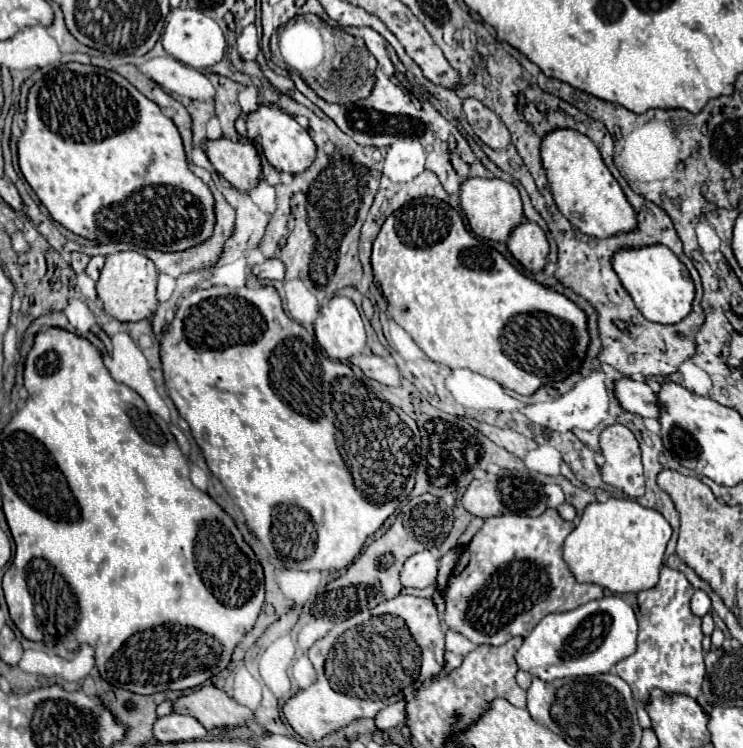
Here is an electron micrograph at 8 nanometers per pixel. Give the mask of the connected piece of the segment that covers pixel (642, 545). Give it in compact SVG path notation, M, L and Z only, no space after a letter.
M608 498L606 502L592 502L584 508L580 522L564 542L564 562L568 564L572 576L578 582L600 584L602 588L608 588L614 594L636 594L640 590L648 590L656 586L664 560L664 550L670 536L672 536L672 528L664 520L664 516L660 516L660 512L644 508L632 500Z

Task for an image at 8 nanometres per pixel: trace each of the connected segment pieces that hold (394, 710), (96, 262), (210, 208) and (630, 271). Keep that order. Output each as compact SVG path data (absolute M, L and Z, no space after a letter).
M400 700L400 702L390 704L384 710L380 710L376 716L376 724L378 724L378 728L392 728L392 726L402 724L404 718L406 718L406 700Z
M92 256L90 262L88 262L88 268L86 268L86 274L88 274L92 280L98 280L102 266L104 266L104 256Z
M76 62L62 64L60 68L48 72L40 82L36 82L28 94L28 110L26 110L26 130L22 132L18 140L18 162L20 170L26 178L26 182L32 186L32 190L38 194L40 202L48 208L50 216L62 224L66 230L88 238L96 242L132 242L142 248L154 246L154 250L160 252L182 252L190 250L202 242L206 242L212 236L216 214L214 214L214 196L210 188L188 168L186 154L182 148L182 138L178 134L178 128L172 124L168 116L160 110L158 104L148 100L142 92L138 92L128 80L124 80L120 74L96 68L96 66L84 66Z
M666 246L620 250L612 260L612 268L646 320L656 324L678 324L690 314L696 292L694 282L688 268Z

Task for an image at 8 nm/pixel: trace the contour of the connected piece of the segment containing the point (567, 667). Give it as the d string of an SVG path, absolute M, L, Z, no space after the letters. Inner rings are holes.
M604 596L600 600L590 600L576 610L562 614L548 614L538 622L538 626L524 638L522 648L516 652L516 662L520 670L530 672L542 680L556 680L566 676L594 676L610 672L620 660L632 656L636 652L636 636L638 624L632 606L620 596Z

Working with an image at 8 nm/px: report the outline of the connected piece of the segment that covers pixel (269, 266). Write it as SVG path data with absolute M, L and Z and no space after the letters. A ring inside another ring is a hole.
M272 258L272 260L266 260L266 262L258 264L258 266L254 266L252 274L256 278L260 278L260 280L270 280L270 282L284 280L284 264L280 260Z

